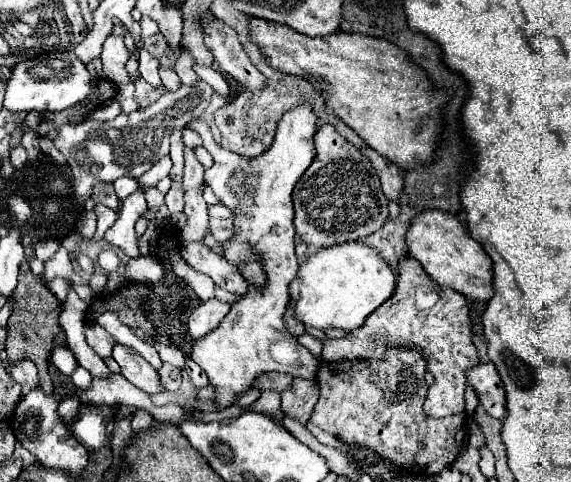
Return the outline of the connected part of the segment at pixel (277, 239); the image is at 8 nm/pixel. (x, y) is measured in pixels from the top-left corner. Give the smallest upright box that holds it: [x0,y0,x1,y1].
[189,105,319,409]

